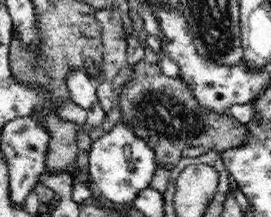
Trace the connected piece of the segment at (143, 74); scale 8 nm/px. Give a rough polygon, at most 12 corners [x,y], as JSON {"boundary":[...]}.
{"boundary":[[139,61],[120,121],[179,169],[182,150],[244,146],[248,127]]}

